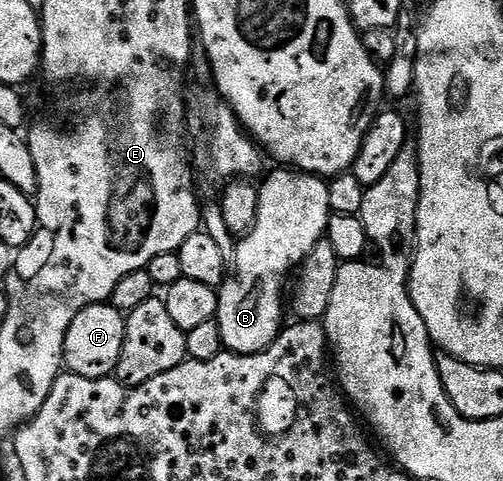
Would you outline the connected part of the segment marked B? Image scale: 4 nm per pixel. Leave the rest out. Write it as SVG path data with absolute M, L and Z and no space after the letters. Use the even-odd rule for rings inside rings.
M275 168L275 171L269 174L262 179L264 182L258 183L257 218L253 228L248 234L242 235L235 244L233 263L235 282L224 281L217 290L219 295L217 321L221 328L221 340L224 347L232 354L259 354L275 343L275 337L285 326L285 321L283 322L283 306L285 310L283 281L286 280L287 273L289 273L289 278L293 268L303 265L309 252L313 252L315 245L324 238L332 215L329 208L329 188L324 179L313 174L304 174L294 168Z

